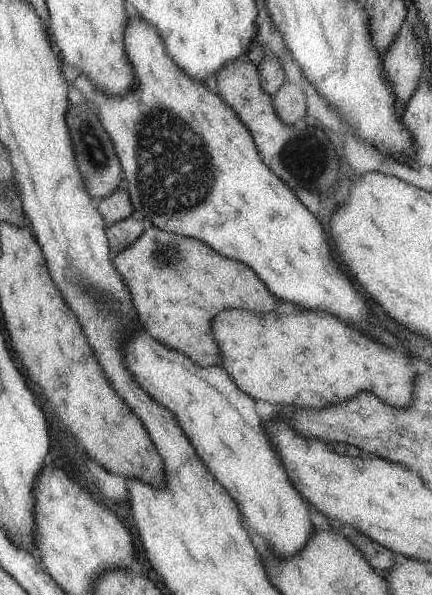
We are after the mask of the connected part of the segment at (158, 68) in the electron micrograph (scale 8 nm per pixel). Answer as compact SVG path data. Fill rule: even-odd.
M131 17L125 29L125 49L135 71L133 91L123 95L108 94L90 78L79 75L74 87L97 105L99 121L110 135L128 181L127 191L134 211L141 211L152 225L179 235L205 241L217 253L237 259L259 275L259 279L283 301L293 301L305 309L323 309L351 321L359 329L367 329L367 305L363 295L355 293L355 285L331 255L331 245L321 223L301 205L293 191L265 165L249 130L234 109L219 94L195 78L188 76L167 53L163 39L145 19ZM139 93L139 107L129 107L129 95ZM193 169L195 169L195 201L193 201ZM171 183L179 183L179 193Z

